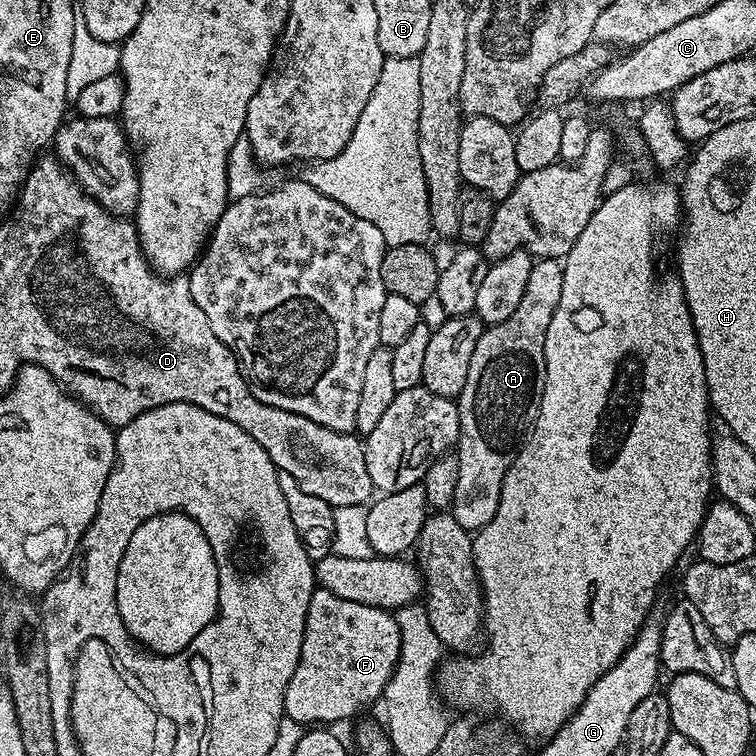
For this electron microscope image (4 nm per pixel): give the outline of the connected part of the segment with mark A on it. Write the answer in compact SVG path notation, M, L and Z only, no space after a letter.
M537 259L530 270L526 290L522 293L522 302L518 302L514 314L510 314L506 322L485 327L482 338L478 338L478 346L474 346L470 370L466 373L466 386L462 386L462 394L458 397L460 438L454 452L458 458L458 482L454 485L450 509L458 526L462 526L469 534L479 532L488 525L490 518L494 518L506 470L510 470L516 453L536 418L536 411L540 408L540 395L544 389L546 374L546 330L550 326L554 310L558 310L558 298L562 298L563 277L564 265L560 260Z

